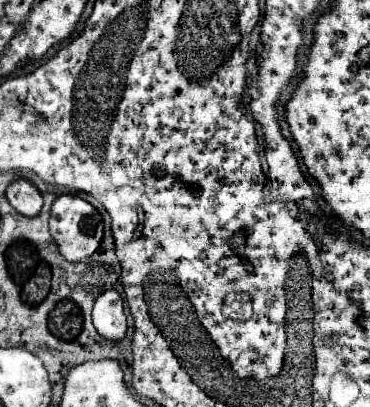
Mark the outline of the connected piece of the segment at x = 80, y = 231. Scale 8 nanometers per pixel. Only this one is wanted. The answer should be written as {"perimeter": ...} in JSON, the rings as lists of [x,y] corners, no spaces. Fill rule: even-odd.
{"perimeter":[[[60,195],[54,205],[52,205],[52,215],[50,215],[50,233],[56,239],[62,257],[66,257],[68,261],[80,261],[90,257],[104,235],[104,223],[102,223],[102,215],[96,211],[96,207],[92,207],[88,201],[74,197],[74,195]]]}

